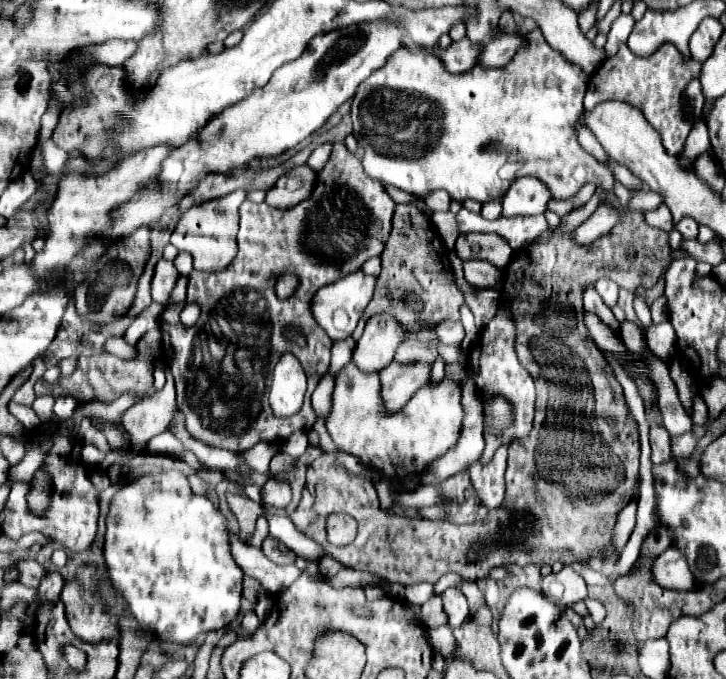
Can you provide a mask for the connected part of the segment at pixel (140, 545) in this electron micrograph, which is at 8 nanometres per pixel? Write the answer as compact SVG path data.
M131 473L132 481L122 487L120 491L114 495L114 501L110 505L110 513L106 517L106 537L104 537L104 557L106 557L106 565L108 565L108 573L110 579L114 583L114 587L122 593L122 597L126 599L132 615L138 619L138 623L152 627L158 635L160 641L172 641L172 643L192 643L196 641L200 635L206 635L210 631L218 631L230 623L236 621L238 613L240 613L240 603L242 603L242 569L236 565L232 551L230 551L230 529L228 529L228 521L226 515L220 511L220 507L216 503L212 503L210 499L206 499L204 495L194 495L191 488L183 491L171 488L169 483L160 483L146 473Z

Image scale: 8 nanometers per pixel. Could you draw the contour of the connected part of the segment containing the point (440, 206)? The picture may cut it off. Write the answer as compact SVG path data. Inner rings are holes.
M434 191L434 193L430 193L426 199L424 199L424 203L426 203L426 207L434 213L434 211L450 211L450 195L446 193L446 191Z

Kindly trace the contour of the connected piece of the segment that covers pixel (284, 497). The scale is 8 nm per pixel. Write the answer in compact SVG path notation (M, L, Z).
M270 477L270 479L266 481L266 485L262 487L262 497L264 497L264 505L284 509L284 507L290 503L290 499L292 499L290 483Z

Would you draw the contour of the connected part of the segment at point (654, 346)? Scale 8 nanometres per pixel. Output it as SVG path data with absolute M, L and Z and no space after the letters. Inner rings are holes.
M668 321L646 329L646 343L648 349L662 361L670 361L676 355L676 331Z

